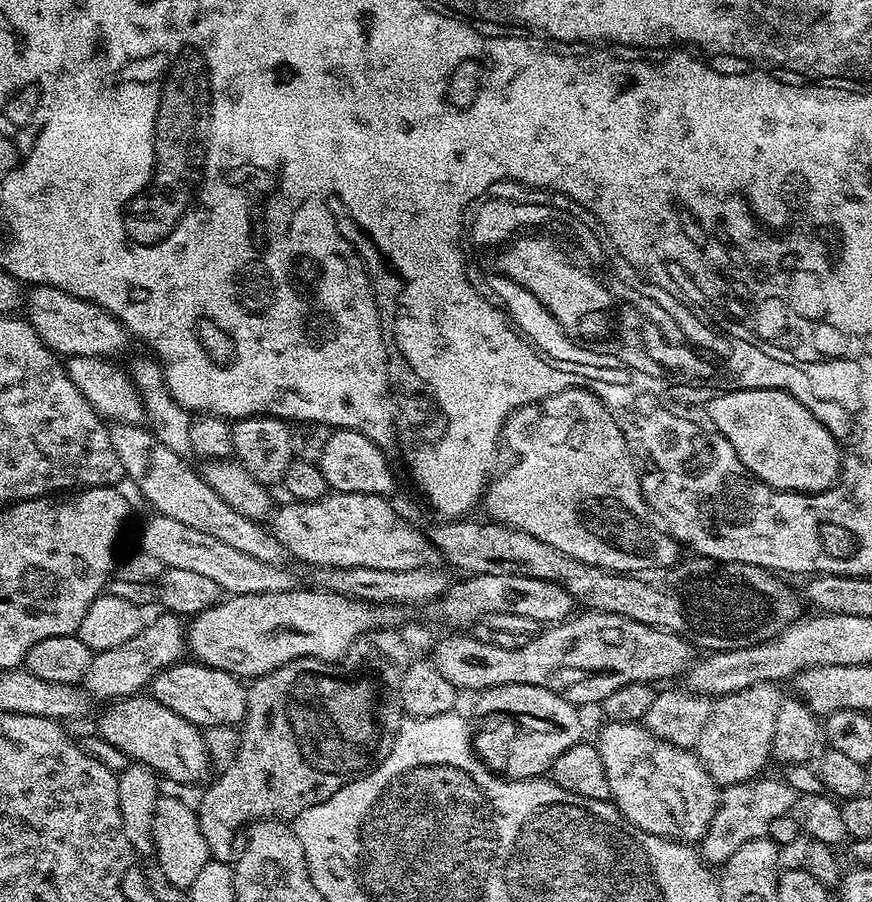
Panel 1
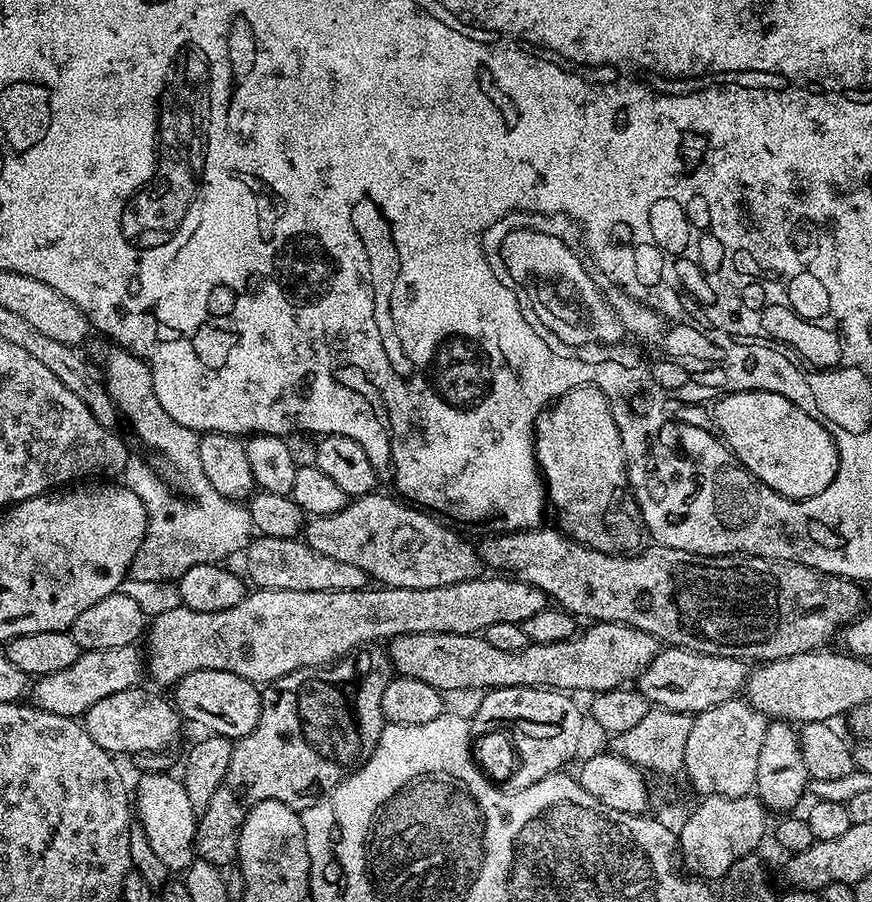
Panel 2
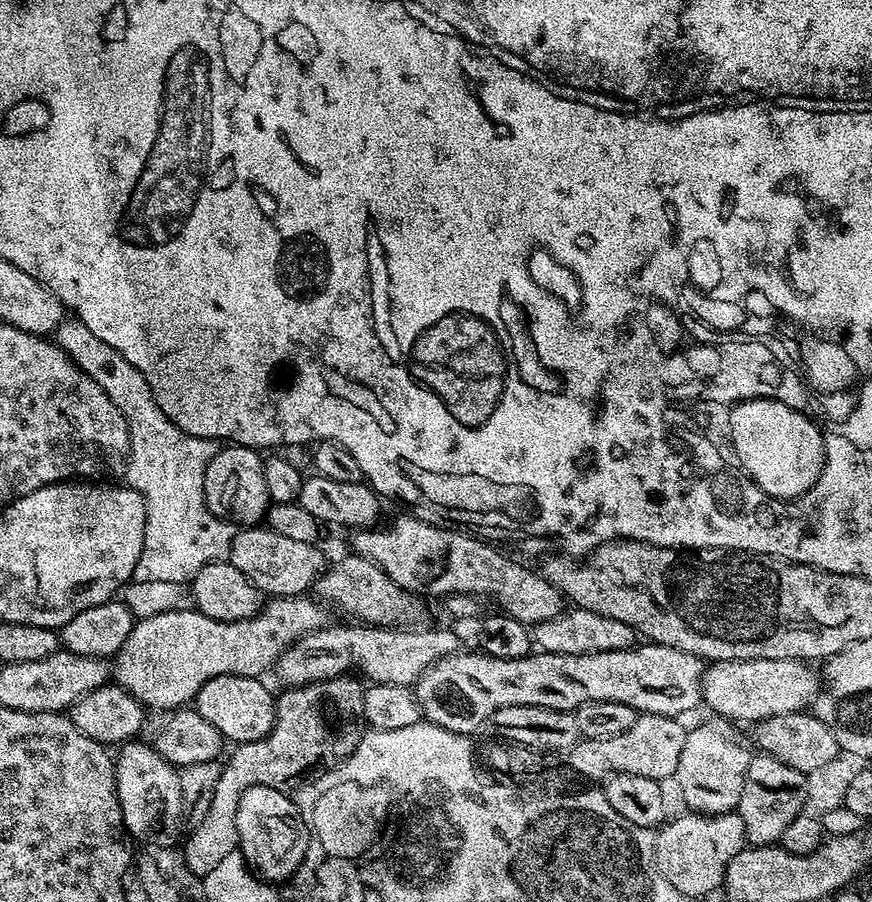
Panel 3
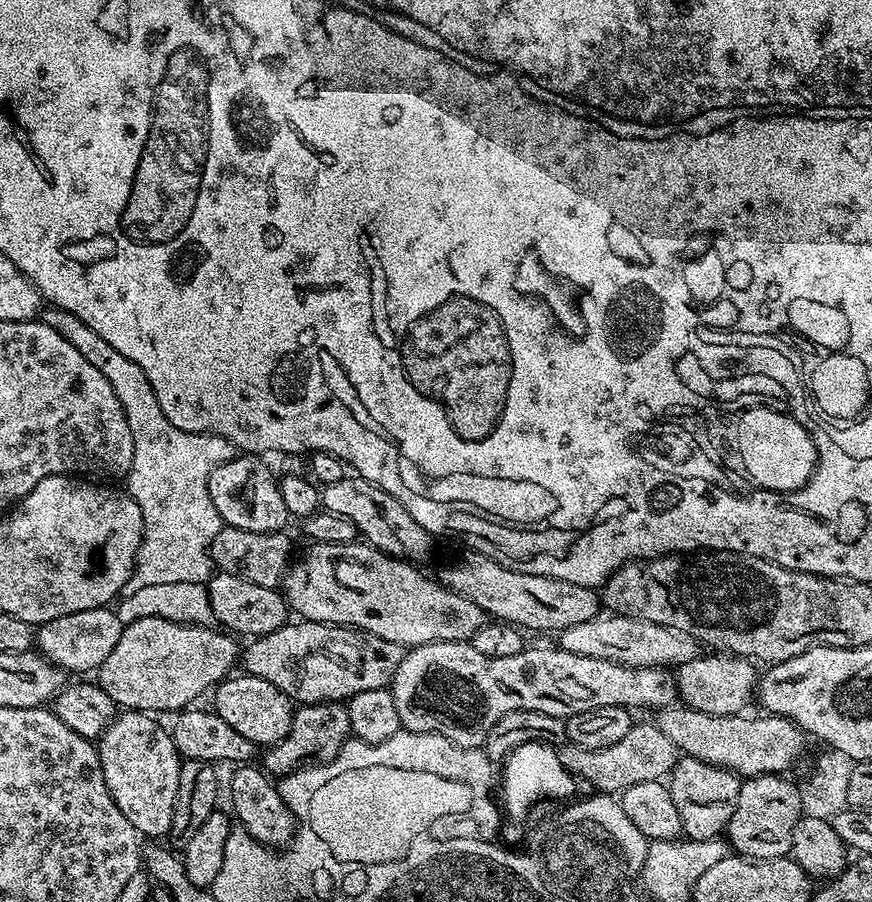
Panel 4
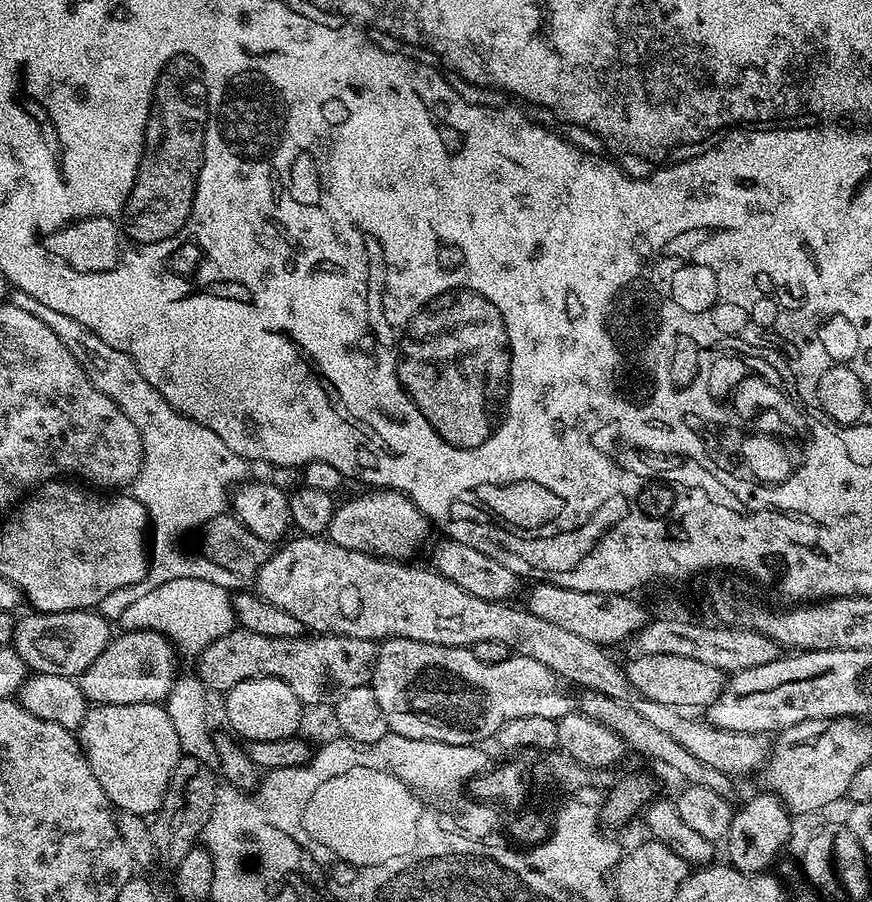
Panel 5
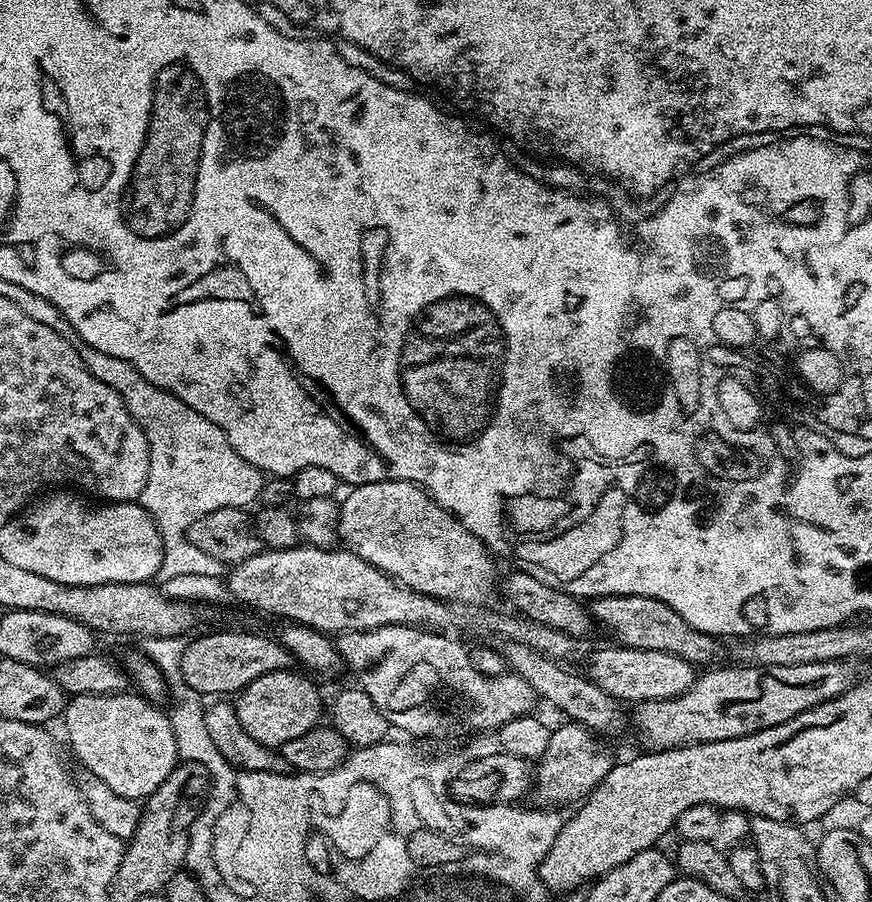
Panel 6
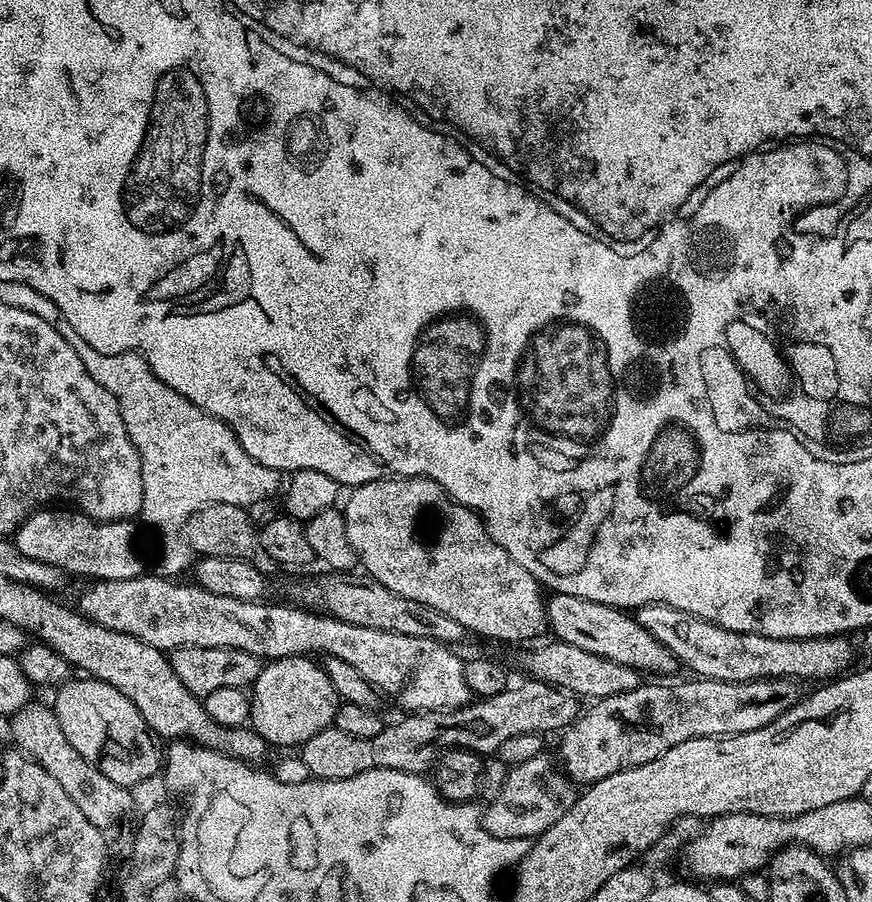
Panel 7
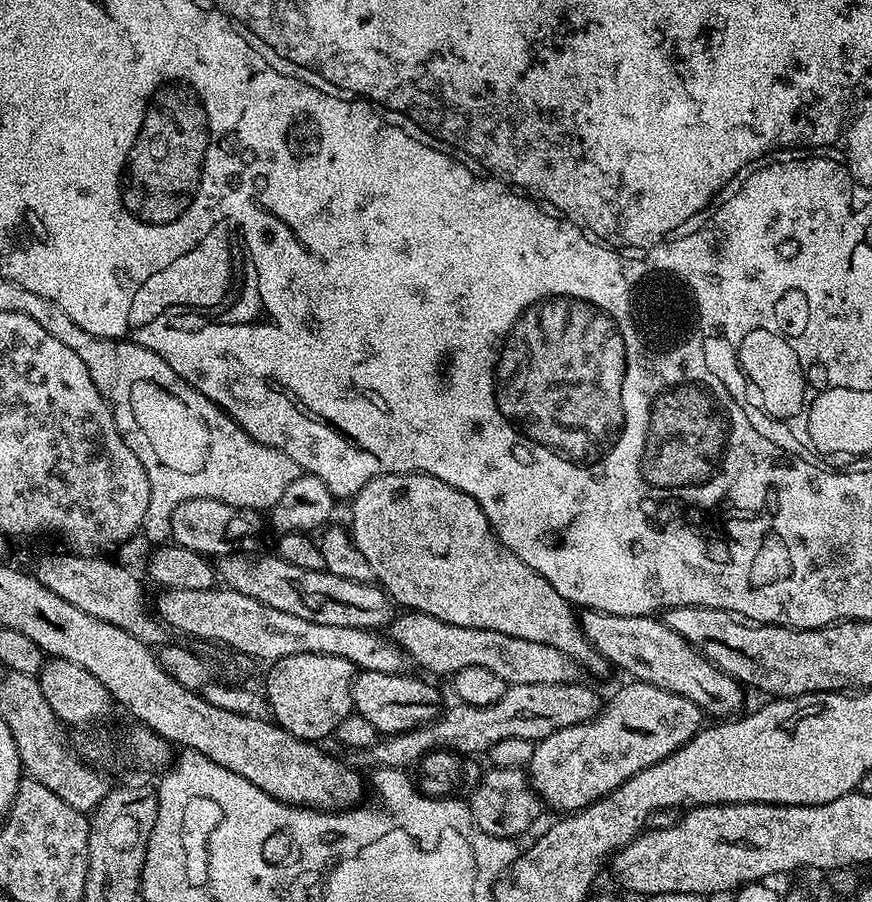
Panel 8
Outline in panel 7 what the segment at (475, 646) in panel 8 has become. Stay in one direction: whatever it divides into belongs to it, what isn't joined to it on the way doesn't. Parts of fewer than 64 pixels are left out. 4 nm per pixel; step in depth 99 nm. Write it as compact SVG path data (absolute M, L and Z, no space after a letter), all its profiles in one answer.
M553 639L551 643L521 654L520 668L531 679L552 684L556 688L571 692L577 698L583 698L585 701L588 699L588 702L605 700L614 694L634 690L642 682L641 673L635 668L622 666L619 662L610 662L610 658L598 658L598 654L589 654L587 650L570 646L561 640Z

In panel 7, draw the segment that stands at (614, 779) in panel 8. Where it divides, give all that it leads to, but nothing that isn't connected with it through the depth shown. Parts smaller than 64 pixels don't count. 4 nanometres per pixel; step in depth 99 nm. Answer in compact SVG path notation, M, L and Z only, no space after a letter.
M688 678L685 684L676 684L671 688L668 682L648 684L641 682L634 690L626 690L622 694L614 694L605 700L595 701L592 708L576 717L575 722L559 733L560 756L558 764L569 780L580 786L598 782L602 778L610 778L610 774L618 774L623 768L642 766L646 762L656 760L666 750L678 746L678 742L690 742L690 738L706 738L707 736L733 736L750 730L758 730L774 718L778 718L786 710L790 710L802 698L801 685L795 680L781 678L778 680L705 680Z

